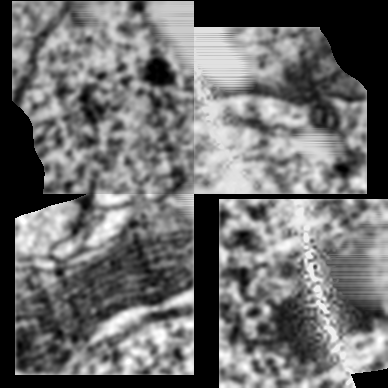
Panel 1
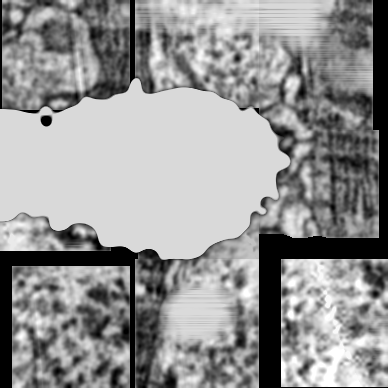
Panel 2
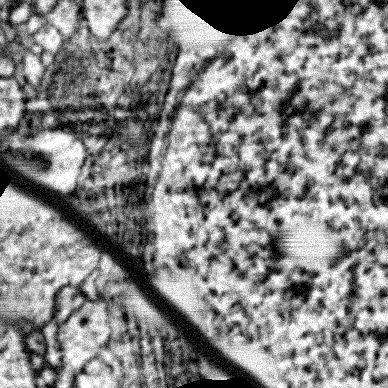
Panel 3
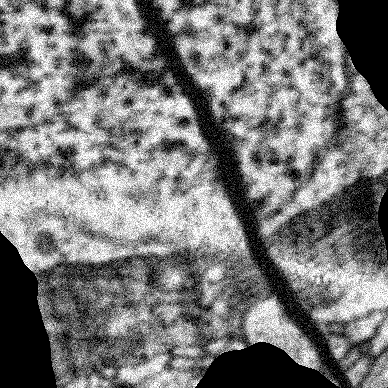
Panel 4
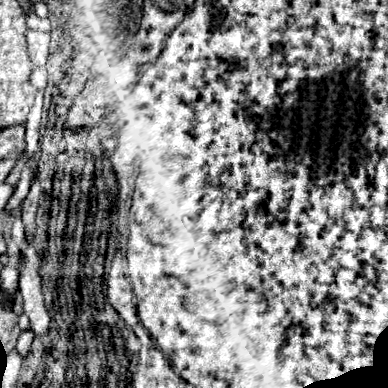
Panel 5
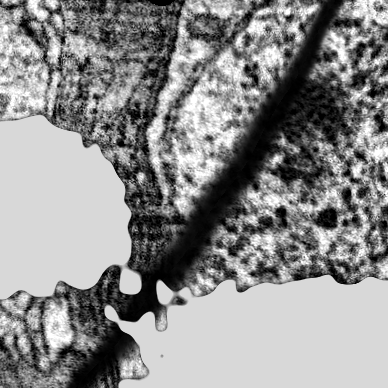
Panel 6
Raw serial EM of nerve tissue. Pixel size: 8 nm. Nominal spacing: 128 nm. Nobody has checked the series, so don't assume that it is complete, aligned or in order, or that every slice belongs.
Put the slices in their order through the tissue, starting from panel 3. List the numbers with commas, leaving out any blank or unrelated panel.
3, 2, 4, 6, 5, 1

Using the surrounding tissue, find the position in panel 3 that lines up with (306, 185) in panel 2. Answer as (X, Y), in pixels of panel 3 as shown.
(85, 326)

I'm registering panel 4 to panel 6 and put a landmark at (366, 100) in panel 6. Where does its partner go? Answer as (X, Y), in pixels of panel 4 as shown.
(54, 32)

